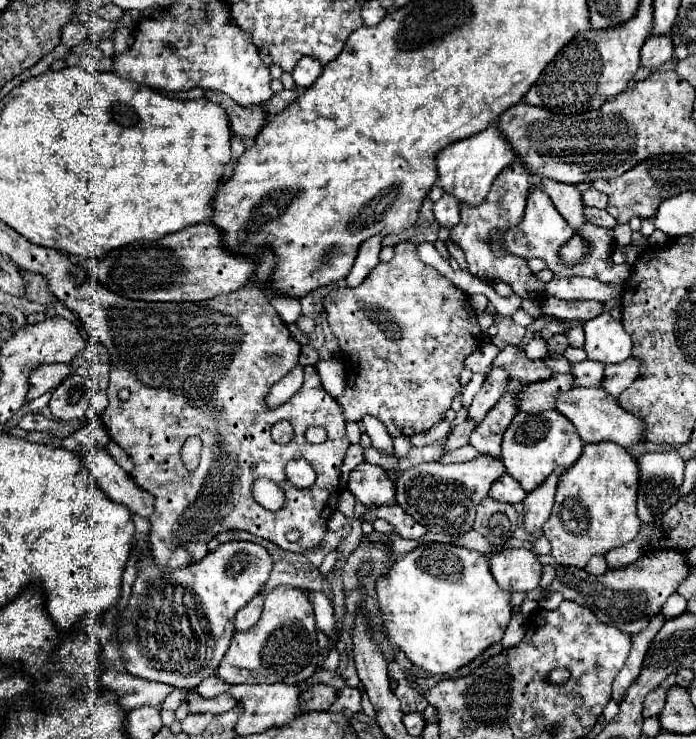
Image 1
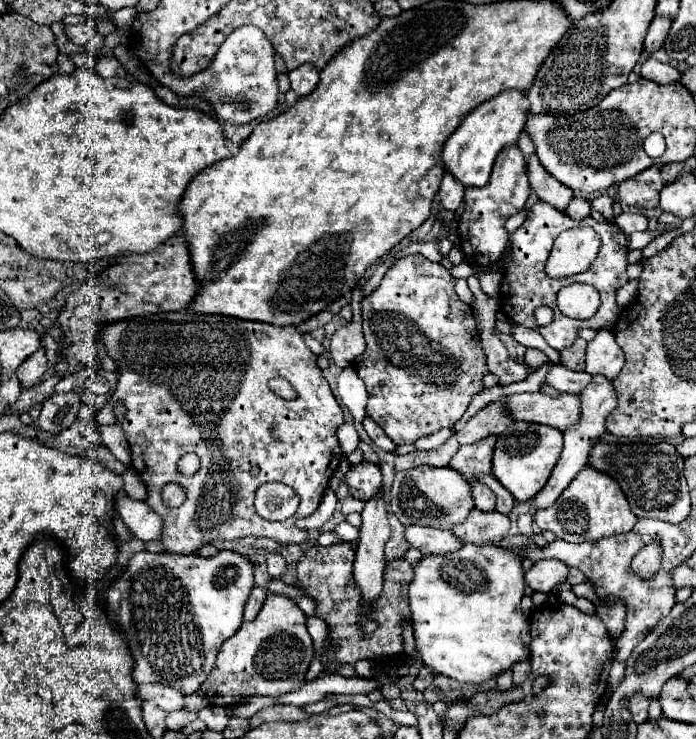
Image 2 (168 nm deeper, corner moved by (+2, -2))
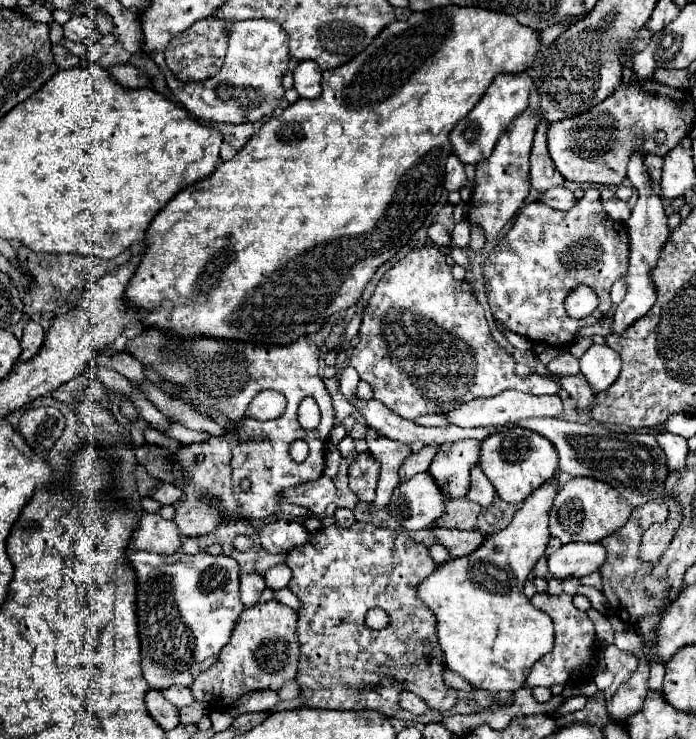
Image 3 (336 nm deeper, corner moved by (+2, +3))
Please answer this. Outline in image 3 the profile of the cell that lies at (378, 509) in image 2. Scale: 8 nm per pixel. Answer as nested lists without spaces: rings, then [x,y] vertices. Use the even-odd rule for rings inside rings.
[[[368,430],[366,442],[370,448],[370,454],[380,464],[380,476],[378,476],[378,488],[376,488],[376,500],[372,502],[376,508],[386,508],[392,496],[392,490],[398,486],[398,468],[410,456],[410,446],[398,440],[390,440],[376,430]]]

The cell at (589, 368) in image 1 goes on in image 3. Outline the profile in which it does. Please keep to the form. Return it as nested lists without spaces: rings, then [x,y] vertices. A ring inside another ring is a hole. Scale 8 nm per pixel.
[[[438,246],[416,248],[396,266],[386,270],[364,310],[360,340],[350,356],[350,366],[356,368],[360,378],[372,386],[374,398],[394,414],[412,422],[426,414],[448,414],[460,404],[476,398],[490,398],[510,388],[536,396],[558,394],[560,380],[556,376],[530,374],[528,378],[520,378],[514,372],[514,364],[514,358],[492,340],[484,308],[474,298],[472,288],[466,280],[458,282],[452,278],[444,252]]]

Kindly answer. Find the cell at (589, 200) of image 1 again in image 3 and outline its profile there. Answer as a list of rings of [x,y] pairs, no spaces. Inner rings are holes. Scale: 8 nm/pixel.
[[[612,188],[602,190],[602,206],[604,206],[604,212],[614,220],[628,220],[630,218],[628,204],[618,200],[616,194],[612,192]]]

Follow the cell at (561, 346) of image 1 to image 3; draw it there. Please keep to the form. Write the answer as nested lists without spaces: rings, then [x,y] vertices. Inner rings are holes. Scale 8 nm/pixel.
[[[588,188],[586,196],[576,202],[570,212],[560,212],[544,202],[528,204],[516,218],[514,226],[508,234],[492,248],[490,256],[484,260],[482,272],[488,286],[488,302],[496,320],[500,320],[508,330],[518,332],[530,340],[544,342],[550,346],[564,346],[574,338],[574,332],[582,326],[594,324],[602,314],[612,308],[610,288],[616,278],[620,278],[628,270],[628,234],[626,224],[612,220],[600,204],[600,192],[596,188]],[[578,286],[592,286],[600,298],[600,306],[588,318],[574,320],[564,310],[566,294]]]

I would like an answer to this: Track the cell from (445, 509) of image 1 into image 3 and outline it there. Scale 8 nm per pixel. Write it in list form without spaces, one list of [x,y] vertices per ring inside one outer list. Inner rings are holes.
[[[422,472],[402,482],[390,500],[390,514],[406,530],[430,528],[444,514],[448,504],[446,492],[436,484],[432,474]]]

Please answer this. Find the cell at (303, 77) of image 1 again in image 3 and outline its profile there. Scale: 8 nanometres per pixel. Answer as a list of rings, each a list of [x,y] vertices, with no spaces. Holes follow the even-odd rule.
[[[312,60],[298,62],[294,70],[294,88],[302,98],[318,98],[320,96],[320,78],[322,70]]]

